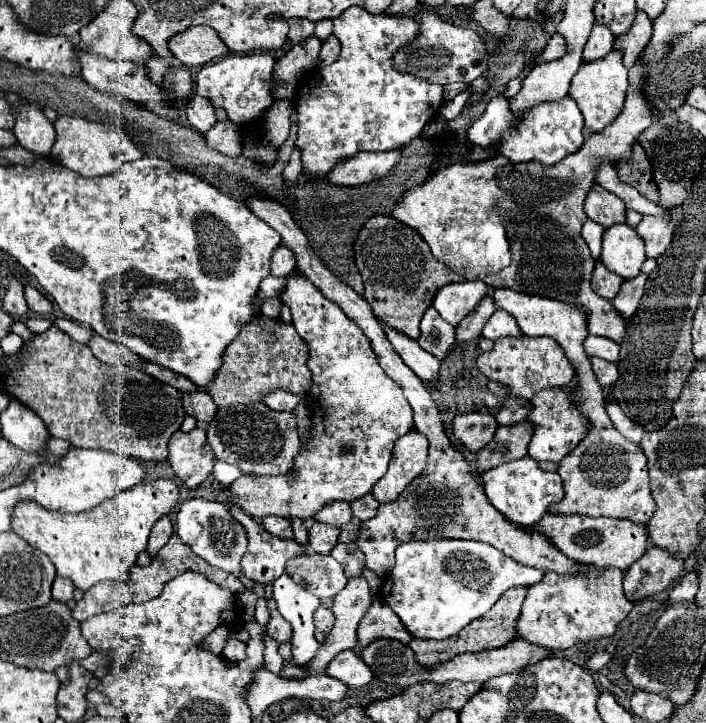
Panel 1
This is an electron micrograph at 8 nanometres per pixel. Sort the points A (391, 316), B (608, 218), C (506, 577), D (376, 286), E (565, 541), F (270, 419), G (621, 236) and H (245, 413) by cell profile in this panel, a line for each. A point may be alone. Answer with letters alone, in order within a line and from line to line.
A D
B
C
E
F H
G

